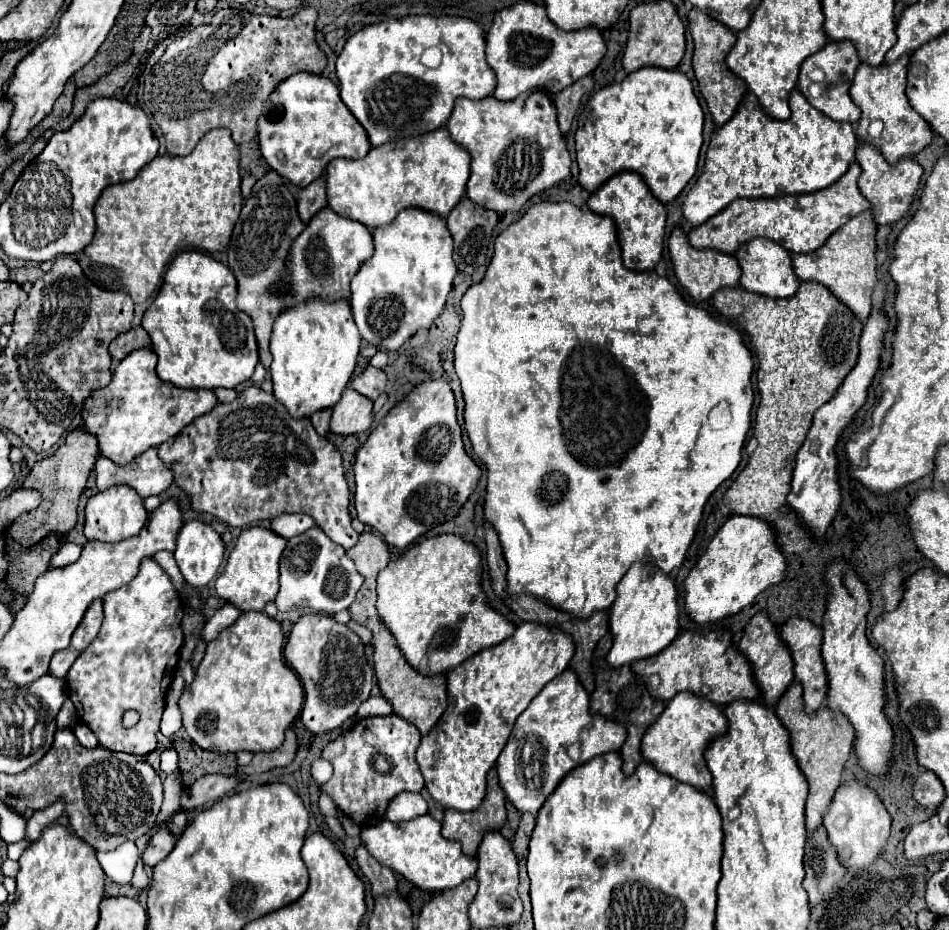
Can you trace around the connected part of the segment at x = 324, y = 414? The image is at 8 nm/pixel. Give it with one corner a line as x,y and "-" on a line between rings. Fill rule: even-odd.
320,410
320,412
312,414
312,418
310,418
320,436
326,436
330,432
330,414
332,414
332,410

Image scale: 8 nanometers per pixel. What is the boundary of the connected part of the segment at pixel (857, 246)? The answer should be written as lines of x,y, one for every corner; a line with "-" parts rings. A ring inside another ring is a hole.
872,210
850,218
840,226
818,250
810,254
792,254
792,268
800,280
814,280
824,284
836,298
840,298
864,322
872,310
872,290
876,286
876,222

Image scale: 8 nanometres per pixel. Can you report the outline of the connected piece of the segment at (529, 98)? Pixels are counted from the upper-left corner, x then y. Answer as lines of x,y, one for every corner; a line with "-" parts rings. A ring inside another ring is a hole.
544,92
524,94
524,96
518,96
516,100
510,100
508,104
492,96
482,100
458,98
446,122
446,130
450,132
450,138
470,154
470,178
468,178
466,196
474,204
494,210
496,214
518,212
534,194
570,176
572,160
566,150
566,142
558,130
556,108
550,96

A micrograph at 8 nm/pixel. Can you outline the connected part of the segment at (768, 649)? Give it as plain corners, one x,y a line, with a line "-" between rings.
758,612
750,618
750,622
744,628
744,634
740,638
738,648
742,650
742,654
752,662
754,668
754,678
762,690
762,702
772,706
776,704
776,700
784,694
784,690
794,682
794,660
790,656
788,646
784,644
784,640
780,638
776,626
772,624
772,620
768,618
768,612

